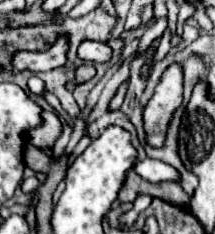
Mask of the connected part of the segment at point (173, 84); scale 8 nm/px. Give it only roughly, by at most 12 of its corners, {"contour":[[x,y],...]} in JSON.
{"contour":[[169,64],[143,118],[147,144],[163,146],[183,102],[183,68]]}

